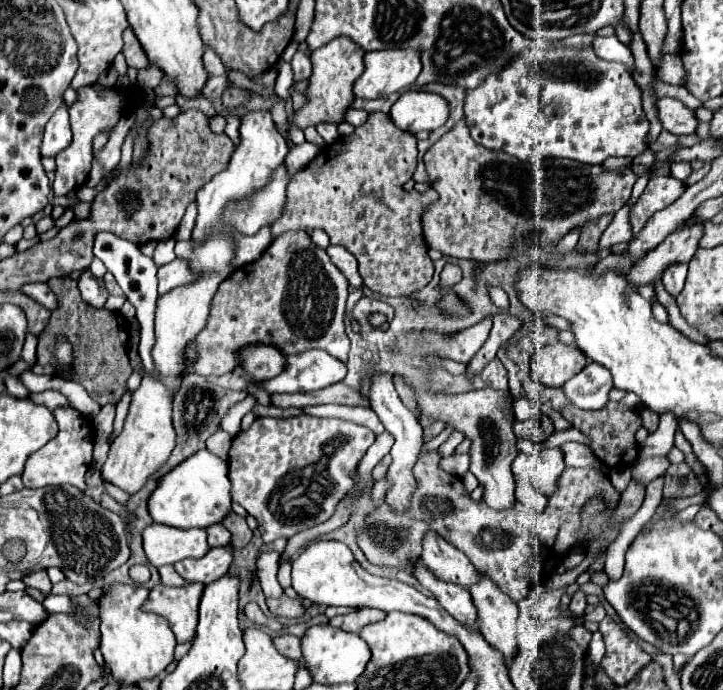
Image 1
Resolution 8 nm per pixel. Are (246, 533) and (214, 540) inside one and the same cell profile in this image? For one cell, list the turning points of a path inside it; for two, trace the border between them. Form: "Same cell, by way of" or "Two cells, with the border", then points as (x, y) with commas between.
Two cells, with the border (222, 523), (232, 533), (232, 541), (230, 547)

